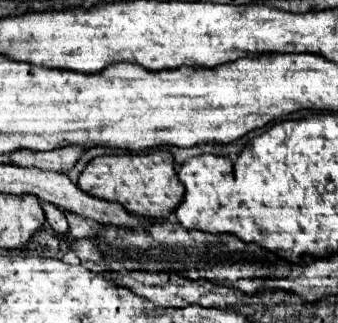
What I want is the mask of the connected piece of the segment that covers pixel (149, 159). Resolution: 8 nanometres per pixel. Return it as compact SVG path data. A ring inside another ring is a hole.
M154 150L146 154L110 154L92 158L78 178L78 186L92 196L120 202L128 212L168 218L182 200L182 182L174 170L174 158L168 150Z

